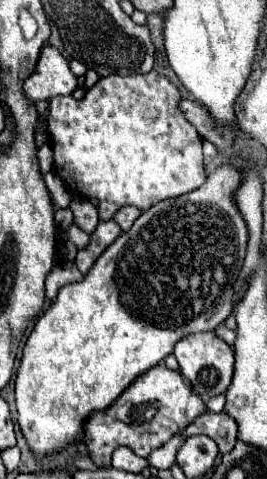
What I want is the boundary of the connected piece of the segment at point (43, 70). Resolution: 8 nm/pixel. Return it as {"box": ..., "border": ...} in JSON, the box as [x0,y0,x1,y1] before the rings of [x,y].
{"box":[24,46,76,100],"border":[[[44,46],[40,60],[24,84],[30,100],[50,100],[52,96],[72,94],[76,90],[76,76],[72,74],[66,58],[52,46]]]}

